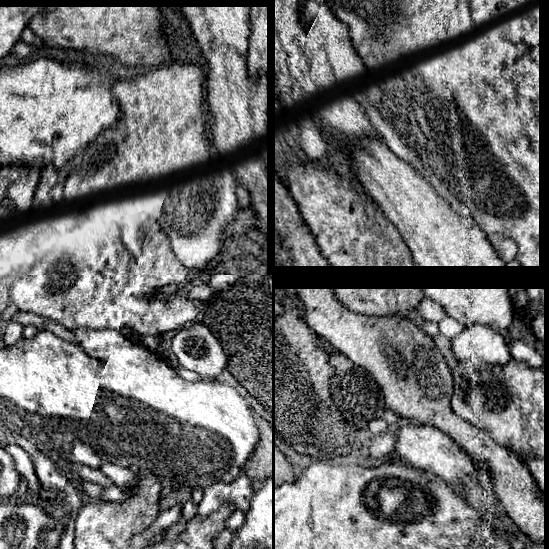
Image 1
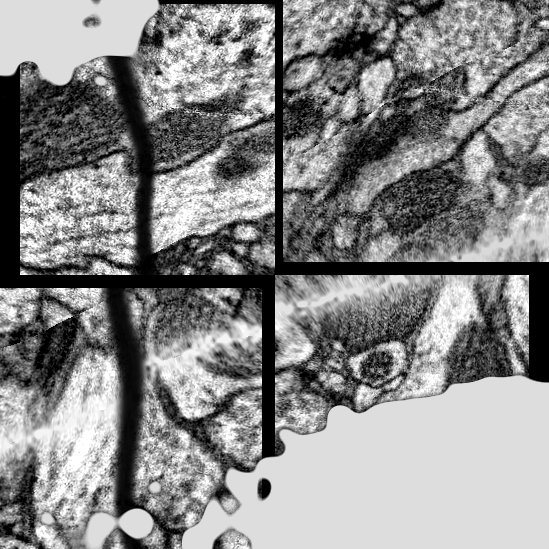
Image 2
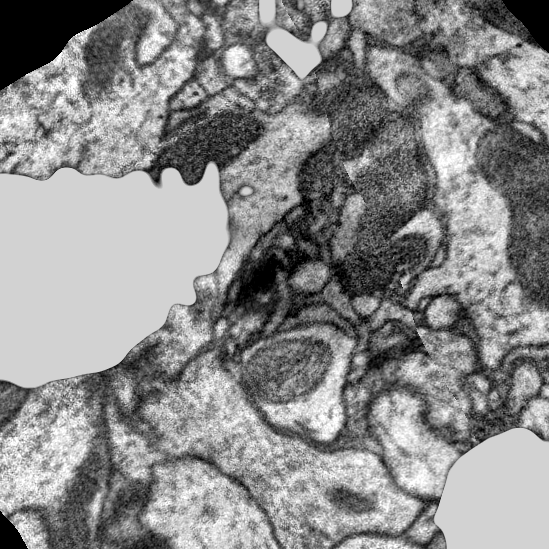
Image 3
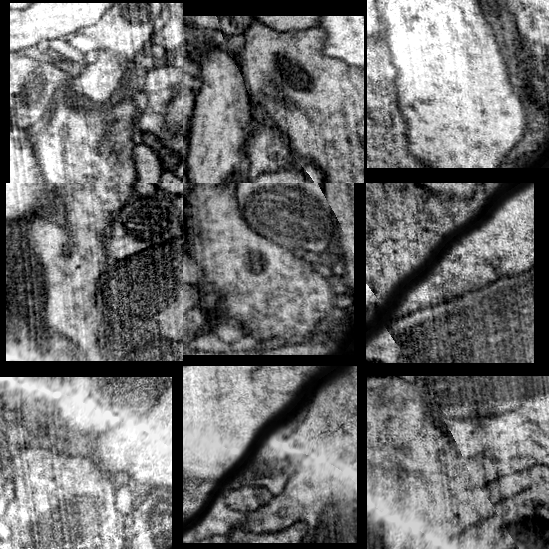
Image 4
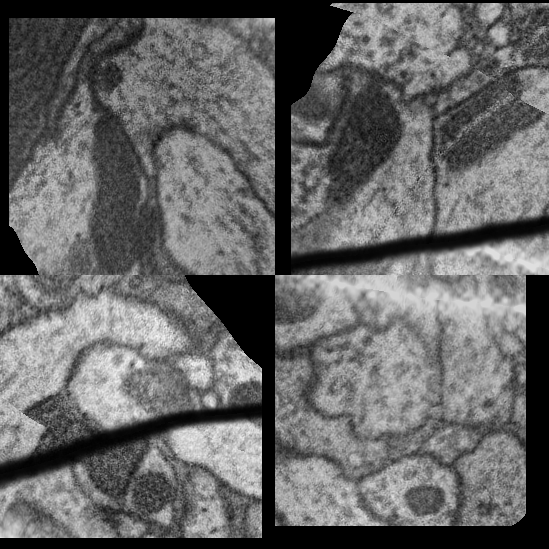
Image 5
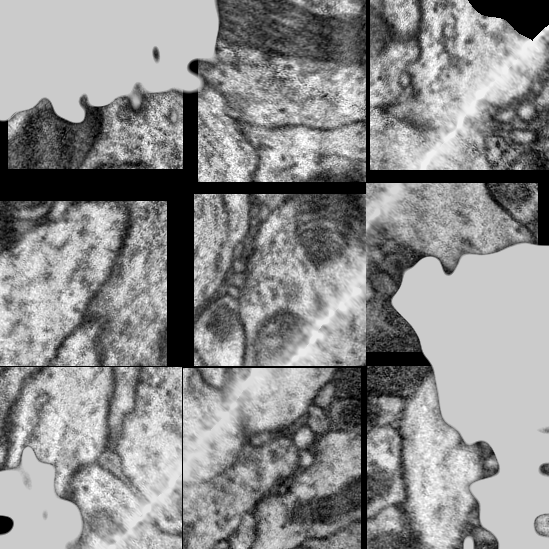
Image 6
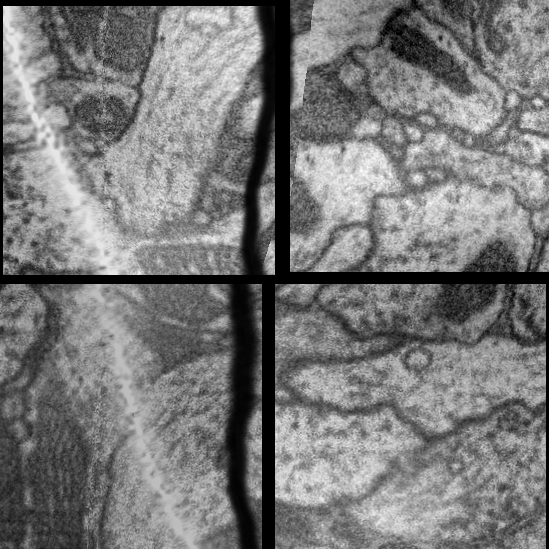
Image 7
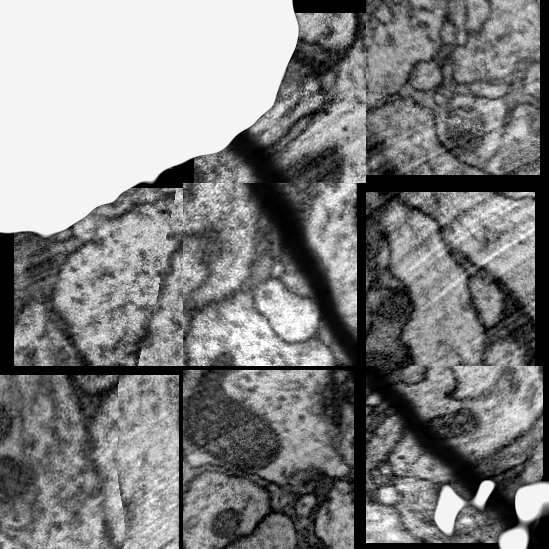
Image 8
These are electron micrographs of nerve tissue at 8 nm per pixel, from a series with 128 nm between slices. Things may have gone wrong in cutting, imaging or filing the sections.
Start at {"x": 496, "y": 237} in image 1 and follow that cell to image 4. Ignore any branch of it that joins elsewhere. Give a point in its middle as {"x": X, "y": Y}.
{"x": 245, "y": 500}

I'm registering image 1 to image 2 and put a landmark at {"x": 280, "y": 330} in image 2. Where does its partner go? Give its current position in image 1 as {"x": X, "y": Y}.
{"x": 205, "y": 255}

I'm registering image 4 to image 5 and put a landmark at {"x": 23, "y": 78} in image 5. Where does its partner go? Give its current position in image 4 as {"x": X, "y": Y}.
{"x": 511, "y": 322}

